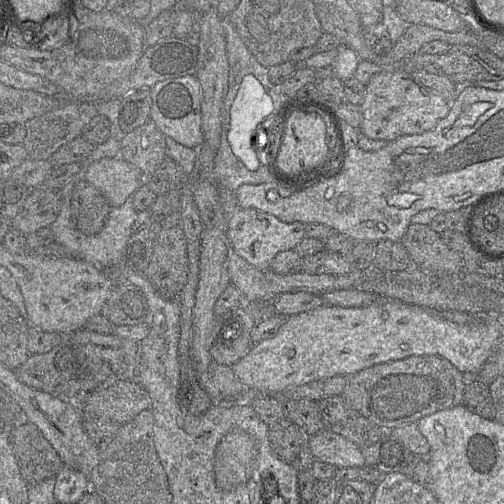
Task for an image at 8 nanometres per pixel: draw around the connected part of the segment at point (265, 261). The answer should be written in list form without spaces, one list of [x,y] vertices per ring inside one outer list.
[[[240,206],[228,220],[227,237],[231,247],[249,264],[268,270],[272,259],[280,252],[294,250],[305,237],[305,223],[287,223],[277,217],[253,208]]]

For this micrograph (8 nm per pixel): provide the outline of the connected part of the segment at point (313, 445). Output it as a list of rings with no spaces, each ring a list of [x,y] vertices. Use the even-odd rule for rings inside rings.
[[[325,428],[317,434],[307,437],[307,443],[315,460],[336,468],[362,468],[365,466],[362,448]]]

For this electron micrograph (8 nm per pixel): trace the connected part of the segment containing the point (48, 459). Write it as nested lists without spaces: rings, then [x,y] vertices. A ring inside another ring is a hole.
[[[25,419],[14,424],[10,442],[21,475],[28,486],[57,476],[65,466],[36,425]]]

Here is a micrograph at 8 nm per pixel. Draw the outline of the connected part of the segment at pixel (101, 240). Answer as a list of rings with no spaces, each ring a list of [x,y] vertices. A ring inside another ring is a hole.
[[[133,196],[129,197],[122,206],[117,208],[112,207],[103,229],[98,234],[92,236],[84,235],[75,227],[72,222],[70,201],[68,200],[68,204],[63,204],[63,199],[61,200],[60,213],[50,226],[54,242],[65,249],[66,254],[85,260],[99,268],[103,269],[104,267],[117,264],[126,249],[132,226],[138,215],[133,206]]]

